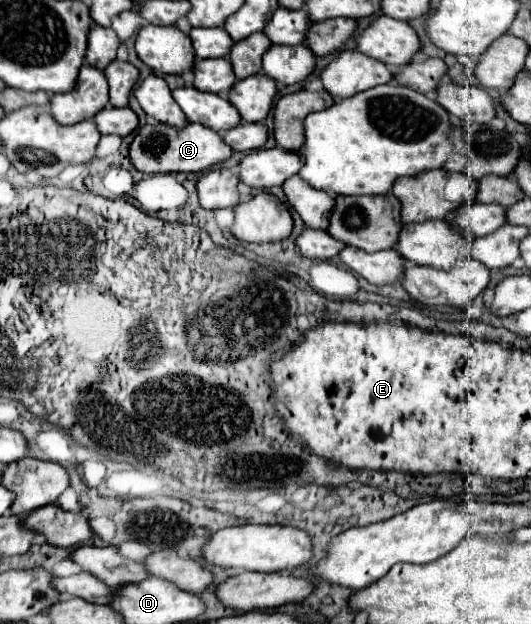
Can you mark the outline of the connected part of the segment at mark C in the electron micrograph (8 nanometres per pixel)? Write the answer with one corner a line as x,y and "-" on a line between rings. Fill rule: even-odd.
146,123
144,127
138,129
134,141
130,143
130,161
134,169
142,173
174,173
174,171
196,173
208,169
214,163
226,161
230,155
232,149
222,141
222,137
200,123
188,123
182,129
166,123

